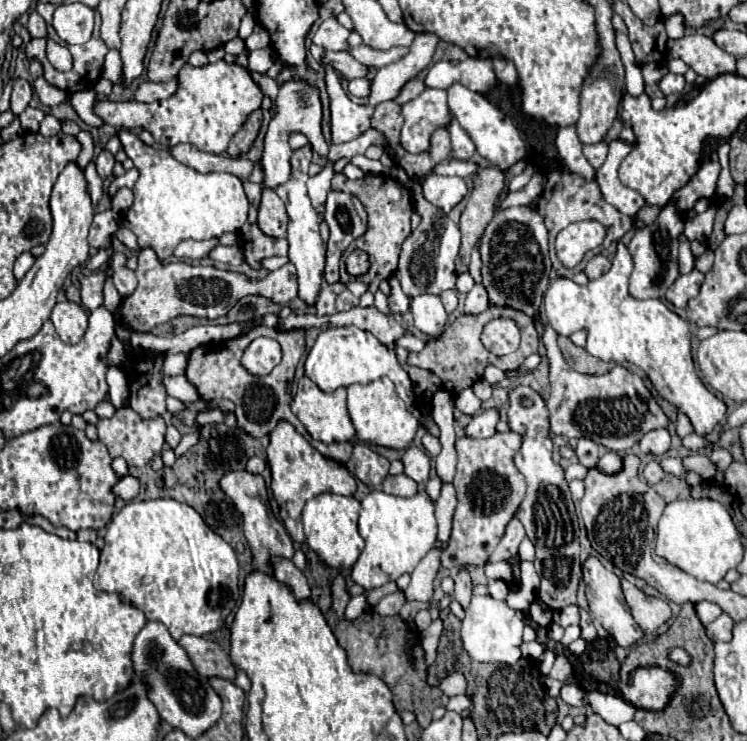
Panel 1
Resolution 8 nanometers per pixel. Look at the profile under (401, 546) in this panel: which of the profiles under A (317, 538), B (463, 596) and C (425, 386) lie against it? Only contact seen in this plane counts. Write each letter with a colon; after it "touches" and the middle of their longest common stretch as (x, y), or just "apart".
A: touches (360, 536)
B: apart
C: apart

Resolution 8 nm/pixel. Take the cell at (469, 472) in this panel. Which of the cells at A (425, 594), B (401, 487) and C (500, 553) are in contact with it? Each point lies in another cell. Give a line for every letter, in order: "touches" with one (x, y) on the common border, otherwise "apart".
A: touches (440, 557)
B: apart
C: touches (501, 538)

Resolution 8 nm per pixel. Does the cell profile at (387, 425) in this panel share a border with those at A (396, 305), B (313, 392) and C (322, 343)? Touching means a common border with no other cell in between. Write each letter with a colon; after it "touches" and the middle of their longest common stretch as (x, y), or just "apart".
A: apart
B: touches (349, 416)
C: touches (392, 382)

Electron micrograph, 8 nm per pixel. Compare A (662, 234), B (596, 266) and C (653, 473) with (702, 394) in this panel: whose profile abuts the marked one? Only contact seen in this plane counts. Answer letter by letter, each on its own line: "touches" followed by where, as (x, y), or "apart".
A: touches (629, 281)
B: touches (605, 272)
C: apart

